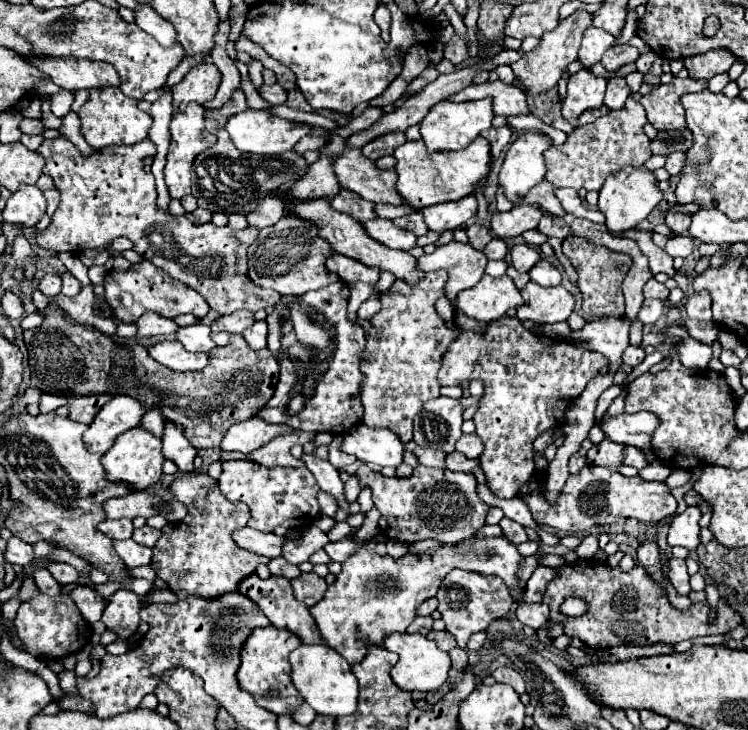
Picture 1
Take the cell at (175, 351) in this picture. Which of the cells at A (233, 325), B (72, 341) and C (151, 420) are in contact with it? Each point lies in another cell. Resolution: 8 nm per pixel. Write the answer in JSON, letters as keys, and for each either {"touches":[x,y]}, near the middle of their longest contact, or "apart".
{"A":"apart","B":{"touches":[175,370]},"C":"apart"}

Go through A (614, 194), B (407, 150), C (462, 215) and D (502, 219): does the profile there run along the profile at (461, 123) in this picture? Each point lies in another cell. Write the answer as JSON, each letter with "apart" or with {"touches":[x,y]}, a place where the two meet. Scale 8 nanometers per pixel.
{"A":"apart","B":{"touches":[445,150]},"C":"apart","D":"apart"}

